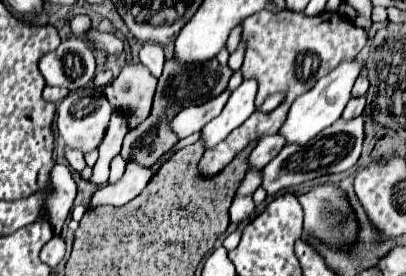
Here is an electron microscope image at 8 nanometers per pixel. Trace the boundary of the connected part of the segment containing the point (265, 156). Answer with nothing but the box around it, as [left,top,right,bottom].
[250,134,286,168]

